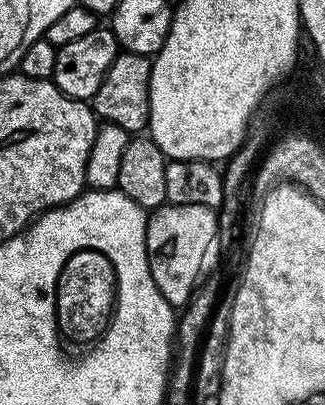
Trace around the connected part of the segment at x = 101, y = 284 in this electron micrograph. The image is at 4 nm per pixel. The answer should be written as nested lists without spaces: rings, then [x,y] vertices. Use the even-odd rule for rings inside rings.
[[[78,251],[60,271],[56,283],[56,323],[68,341],[93,343],[103,335],[115,307],[116,272],[113,264],[98,251]]]

